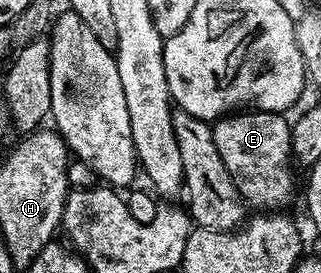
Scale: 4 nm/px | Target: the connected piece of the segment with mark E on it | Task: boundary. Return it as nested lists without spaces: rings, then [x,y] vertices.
[[[253,110],[233,112],[225,117],[215,119],[212,126],[214,145],[218,148],[218,156],[222,156],[222,164],[226,164],[226,172],[234,180],[238,192],[249,207],[257,206],[260,212],[276,212],[292,198],[296,190],[296,174],[292,171],[292,127],[283,113],[270,110]]]

